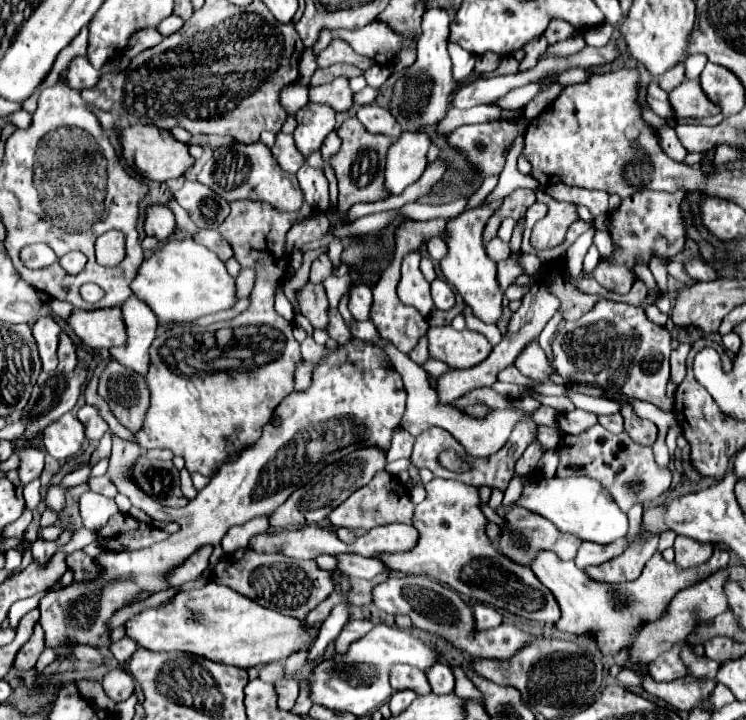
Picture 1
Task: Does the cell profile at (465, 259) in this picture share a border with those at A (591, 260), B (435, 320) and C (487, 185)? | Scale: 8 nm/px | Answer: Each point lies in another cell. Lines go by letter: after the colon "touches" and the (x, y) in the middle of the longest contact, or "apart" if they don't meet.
A: apart
B: touches (465, 303)
C: touches (474, 208)

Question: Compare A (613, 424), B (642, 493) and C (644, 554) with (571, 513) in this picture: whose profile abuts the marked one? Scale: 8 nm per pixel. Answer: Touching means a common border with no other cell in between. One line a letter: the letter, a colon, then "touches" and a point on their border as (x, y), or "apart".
A: apart
B: touches (599, 484)
C: touches (628, 525)

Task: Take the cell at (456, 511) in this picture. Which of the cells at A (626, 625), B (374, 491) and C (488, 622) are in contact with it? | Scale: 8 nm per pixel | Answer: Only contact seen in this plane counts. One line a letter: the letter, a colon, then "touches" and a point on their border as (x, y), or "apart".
A: touches (550, 591)
B: touches (413, 513)
C: touches (490, 605)

